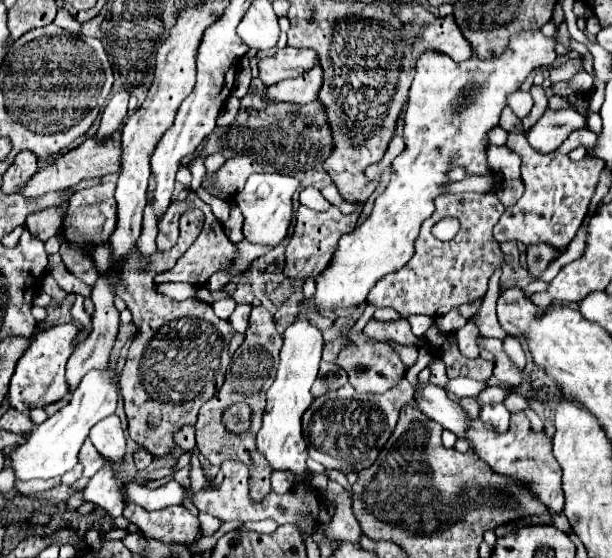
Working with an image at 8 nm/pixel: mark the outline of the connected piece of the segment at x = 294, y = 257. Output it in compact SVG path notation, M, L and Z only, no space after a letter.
M300 206L296 210L296 228L290 236L290 242L286 246L286 262L284 262L284 274L290 278L290 280L302 280L306 276L316 276L318 272L322 272L334 250L338 248L338 240L348 234L350 230L356 228L356 220L360 216L362 210L358 212L352 212L352 214L342 214L338 208L330 208L328 212L314 212L306 206Z

